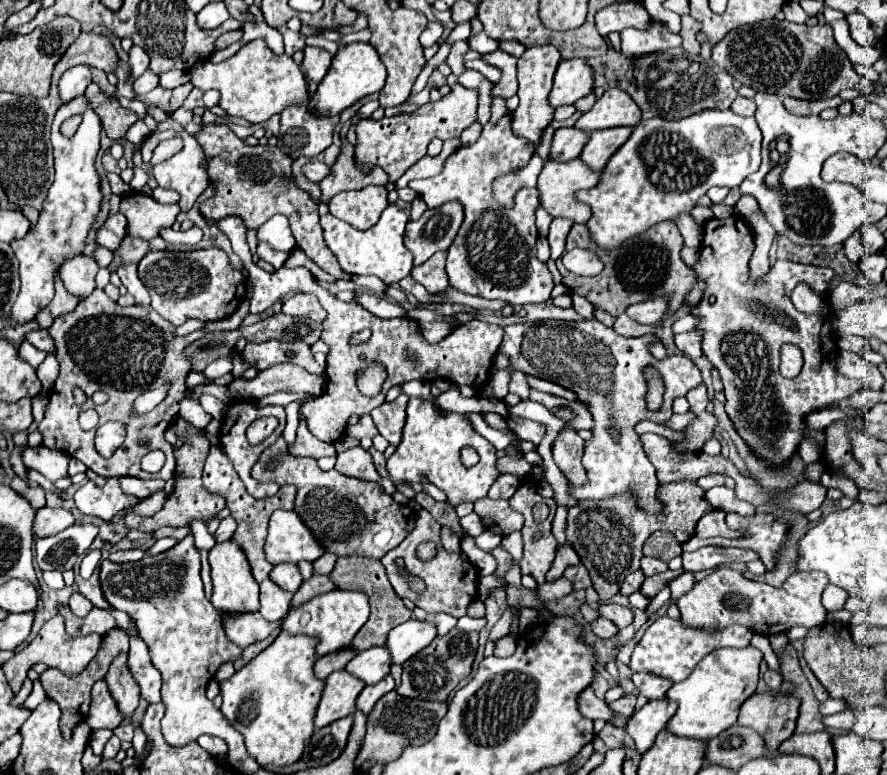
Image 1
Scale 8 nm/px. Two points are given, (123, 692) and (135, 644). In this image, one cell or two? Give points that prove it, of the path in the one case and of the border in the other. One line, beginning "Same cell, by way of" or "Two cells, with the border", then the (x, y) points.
Two cells, with the border (128, 653), (129, 669), (131, 670), (133, 677), (136, 679), (136, 682), (140, 687), (141, 696)

